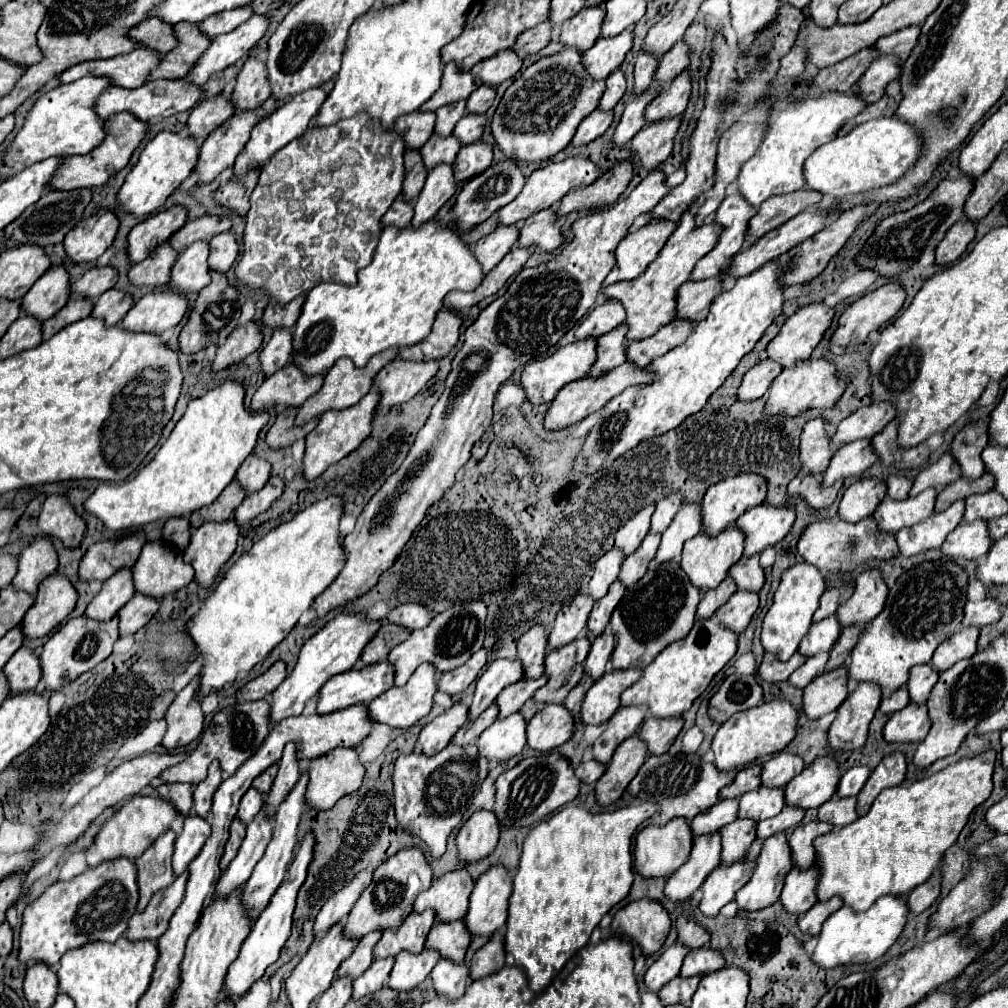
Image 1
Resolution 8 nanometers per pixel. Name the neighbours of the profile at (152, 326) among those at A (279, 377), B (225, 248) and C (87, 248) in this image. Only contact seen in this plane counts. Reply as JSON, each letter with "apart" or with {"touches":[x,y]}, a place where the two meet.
{"A":"apart","B":"apart","C":"apart"}

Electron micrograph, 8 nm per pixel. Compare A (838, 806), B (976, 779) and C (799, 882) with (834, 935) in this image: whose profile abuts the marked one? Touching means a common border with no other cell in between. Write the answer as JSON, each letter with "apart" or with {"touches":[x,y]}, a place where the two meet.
{"A":"apart","B":{"touches":[873,903]},"C":"apart"}

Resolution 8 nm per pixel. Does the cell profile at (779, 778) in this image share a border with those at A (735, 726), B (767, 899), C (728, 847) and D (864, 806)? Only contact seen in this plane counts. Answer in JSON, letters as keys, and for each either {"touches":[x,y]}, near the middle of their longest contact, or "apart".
{"A":{"touches":[771,755]},"B":"apart","C":"apart","D":"apart"}

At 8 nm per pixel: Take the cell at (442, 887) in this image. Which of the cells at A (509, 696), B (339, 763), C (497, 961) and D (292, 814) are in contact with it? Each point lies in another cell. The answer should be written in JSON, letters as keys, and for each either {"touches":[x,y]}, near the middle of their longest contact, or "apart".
{"A":"apart","B":"apart","C":"apart","D":"apart"}

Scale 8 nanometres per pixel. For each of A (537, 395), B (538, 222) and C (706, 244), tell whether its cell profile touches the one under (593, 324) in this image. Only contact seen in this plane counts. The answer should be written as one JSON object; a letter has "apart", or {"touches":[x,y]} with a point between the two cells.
{"A":{"touches":[587,337]},"B":"apart","C":{"touches":[621,302]}}

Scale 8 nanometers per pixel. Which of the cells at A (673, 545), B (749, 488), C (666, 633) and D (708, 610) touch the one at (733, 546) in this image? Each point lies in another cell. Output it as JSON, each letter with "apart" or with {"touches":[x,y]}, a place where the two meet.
{"A":{"touches":[686,542]},"B":{"touches":[716,534]},"C":{"touches":[687,577]},"D":{"touches":[716,586]}}

